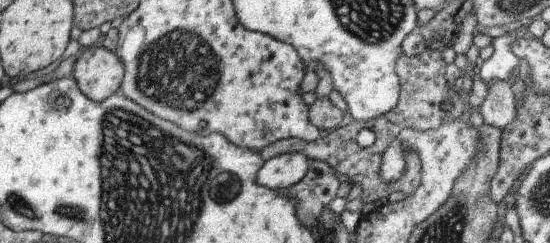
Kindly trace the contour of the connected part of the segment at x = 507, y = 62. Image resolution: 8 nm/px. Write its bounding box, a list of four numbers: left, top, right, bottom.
[477,33,519,84]

